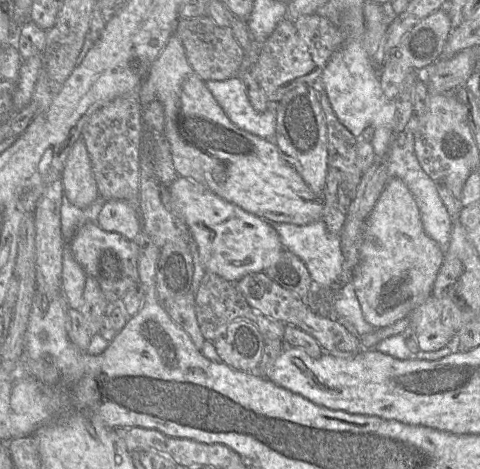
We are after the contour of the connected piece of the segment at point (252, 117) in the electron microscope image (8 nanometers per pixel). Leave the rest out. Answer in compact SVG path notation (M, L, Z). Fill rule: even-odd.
M237 76L226 80L209 80L206 81L206 86L222 107L228 118L237 127L271 142L275 142L274 134L276 129L276 108L278 103L269 102L269 109L267 111L262 113L256 111L247 96L242 80Z

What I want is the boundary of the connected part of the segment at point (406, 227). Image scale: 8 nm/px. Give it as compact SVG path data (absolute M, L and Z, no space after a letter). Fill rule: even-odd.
M391 178L366 220L359 261L352 276L364 319L375 328L405 317L431 295L445 253L424 231L418 205L404 182Z

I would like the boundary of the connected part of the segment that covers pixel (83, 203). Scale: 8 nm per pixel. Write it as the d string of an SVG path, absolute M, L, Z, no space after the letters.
M83 137L74 143L68 155L62 182L65 196L78 208L86 208L100 197Z

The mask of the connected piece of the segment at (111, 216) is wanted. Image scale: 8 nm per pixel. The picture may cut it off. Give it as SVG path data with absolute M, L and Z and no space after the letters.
M107 200L97 218L98 225L107 232L115 232L134 239L142 232L138 209L124 200Z

